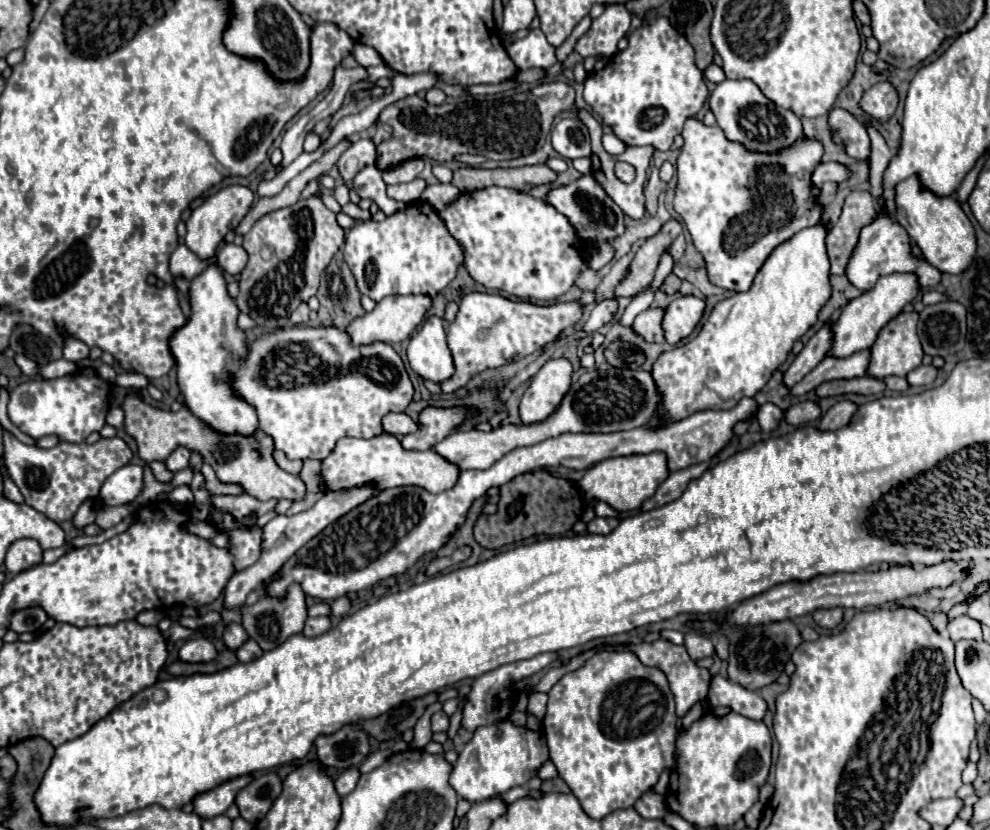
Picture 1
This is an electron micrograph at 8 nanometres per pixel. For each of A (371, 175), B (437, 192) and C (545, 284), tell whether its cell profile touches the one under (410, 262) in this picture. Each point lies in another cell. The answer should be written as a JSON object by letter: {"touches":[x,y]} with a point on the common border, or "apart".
{"A":{"touches":[397,211]},"B":{"touches":[430,205]},"C":{"touches":[452,236]}}

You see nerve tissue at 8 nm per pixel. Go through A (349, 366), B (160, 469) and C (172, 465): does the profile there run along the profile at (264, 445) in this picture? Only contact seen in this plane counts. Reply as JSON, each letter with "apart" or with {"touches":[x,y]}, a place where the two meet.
{"A":{"touches":[268,435]},"B":{"touches":[156,460]},"C":{"touches":[175,449]}}

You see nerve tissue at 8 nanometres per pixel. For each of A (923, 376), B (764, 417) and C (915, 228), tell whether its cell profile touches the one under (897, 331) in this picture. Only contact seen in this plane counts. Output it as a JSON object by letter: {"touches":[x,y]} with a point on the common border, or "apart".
{"A":{"touches":[913,370]},"B":"apart","C":"apart"}

